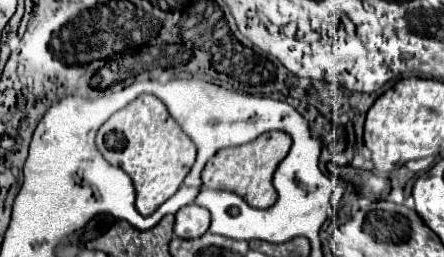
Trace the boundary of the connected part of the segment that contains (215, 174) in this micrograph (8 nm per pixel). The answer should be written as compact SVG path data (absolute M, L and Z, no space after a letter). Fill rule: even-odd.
M267 131L241 147L221 149L207 161L203 169L203 185L211 189L237 193L251 207L267 209L277 201L277 191L273 187L273 173L277 165L287 157L289 149L291 149L291 137L283 131Z

